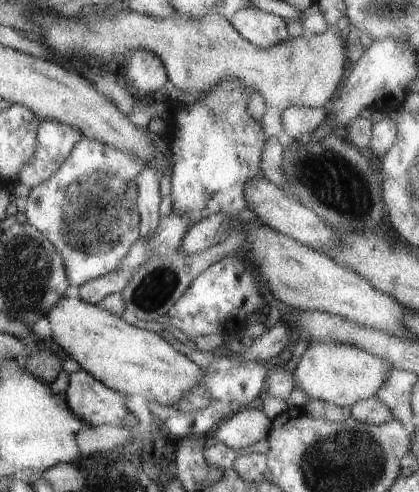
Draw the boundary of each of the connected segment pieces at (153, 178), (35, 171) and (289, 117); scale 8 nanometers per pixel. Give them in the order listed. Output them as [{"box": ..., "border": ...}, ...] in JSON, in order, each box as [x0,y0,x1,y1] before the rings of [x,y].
[{"box":[135,165,161,237],"border":[[[145,165],[135,177],[136,209],[138,212],[139,237],[150,237],[160,219],[157,207],[161,199],[158,189],[158,176]]]},{"box":[18,120,80,188],"border":[[[39,120],[36,126],[36,149],[34,155],[18,168],[18,183],[33,188],[47,180],[67,158],[79,138],[80,132],[71,125],[55,120]]]},{"box":[276,105,328,144],"border":[[[297,105],[286,108],[280,115],[280,129],[276,134],[278,142],[285,144],[294,139],[303,139],[318,128],[328,115],[328,108],[307,108]]]}]

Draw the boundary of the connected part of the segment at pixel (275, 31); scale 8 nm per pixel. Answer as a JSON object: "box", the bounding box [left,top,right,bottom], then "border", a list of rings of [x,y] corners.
{"box":[227,6,288,48],"border":[[[244,6],[227,20],[239,36],[257,48],[267,48],[288,37],[286,22],[274,14]]]}

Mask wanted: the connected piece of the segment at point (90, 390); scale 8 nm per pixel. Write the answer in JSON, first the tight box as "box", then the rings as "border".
{"box":[65,370,127,424],"border":[[[77,370],[69,376],[69,384],[65,390],[67,408],[75,412],[75,416],[83,418],[87,424],[123,424],[127,414],[124,396],[116,390],[109,390],[97,380],[93,380],[87,372]]]}

